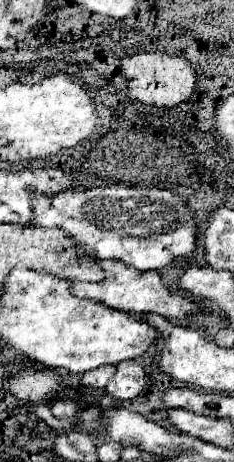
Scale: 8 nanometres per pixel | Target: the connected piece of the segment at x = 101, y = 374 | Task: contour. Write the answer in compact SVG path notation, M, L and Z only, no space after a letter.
M104 365L104 367L96 367L88 373L84 373L82 383L88 387L96 387L96 389L104 389L106 383L110 381L110 377L116 373L116 365Z

